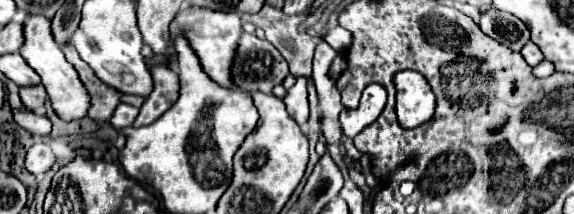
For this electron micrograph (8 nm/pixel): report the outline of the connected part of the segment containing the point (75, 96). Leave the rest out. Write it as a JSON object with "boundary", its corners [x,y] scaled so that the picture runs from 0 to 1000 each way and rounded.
{"boundary":[[[45,75],[42,178],[45,178],[45,196],[35,224],[35,252],[42,262],[49,308],[59,318],[63,346],[73,364],[73,402],[80,411],[84,458],[87,458],[91,505],[101,533],[101,551],[108,551],[111,570],[125,570],[125,561],[146,551],[153,533],[153,505],[157,505],[157,439],[146,411],[146,393],[139,383],[136,336],[129,327],[129,308],[111,271],[105,215],[91,178],[87,93],[80,93],[73,75]]]}

